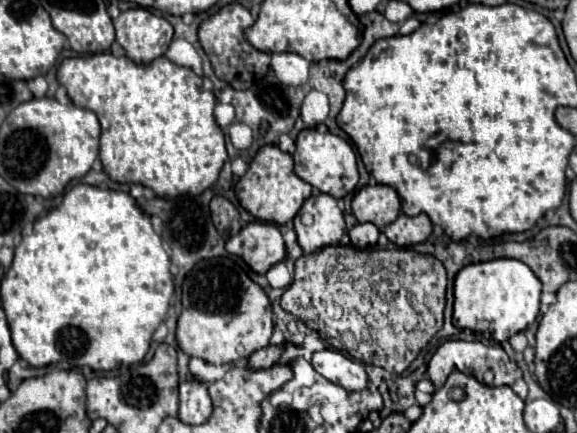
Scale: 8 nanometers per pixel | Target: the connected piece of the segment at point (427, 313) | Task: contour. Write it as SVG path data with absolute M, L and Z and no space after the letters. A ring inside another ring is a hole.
M327 246L327 248L321 248L313 254L305 254L295 262L295 278L293 278L293 284L285 290L285 294L281 298L281 308L285 312L293 314L295 318L299 318L301 322L305 322L307 328L319 332L319 336L325 342L329 342L337 350L347 352L351 358L355 358L363 364L375 364L375 366L381 366L389 372L401 374L403 370L409 368L409 364L417 358L417 354L429 344L429 340L441 330L443 310L445 310L445 302L447 302L445 300L445 290L447 290L447 270L431 254L417 254L417 252L405 250L405 248L399 248L399 250L361 250L361 248L355 248L355 246Z

